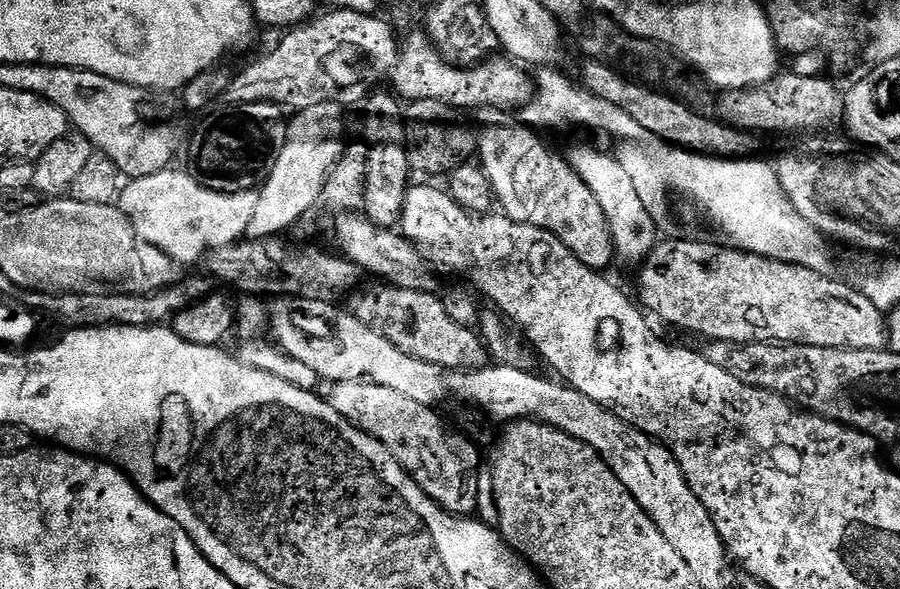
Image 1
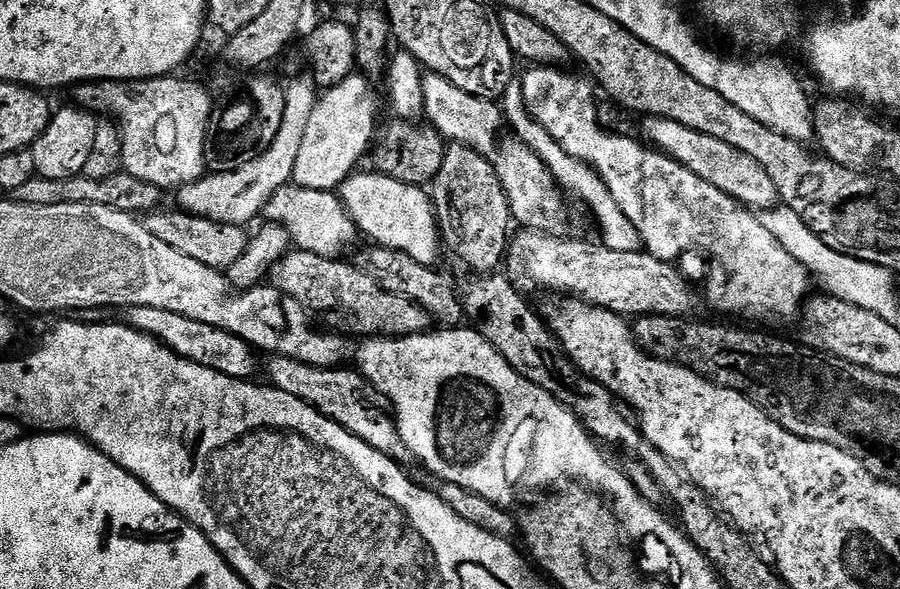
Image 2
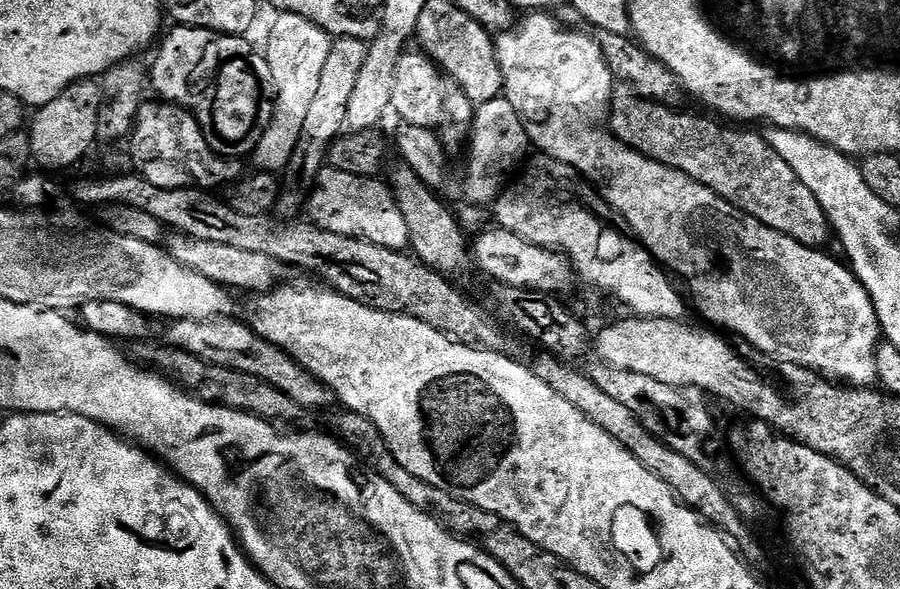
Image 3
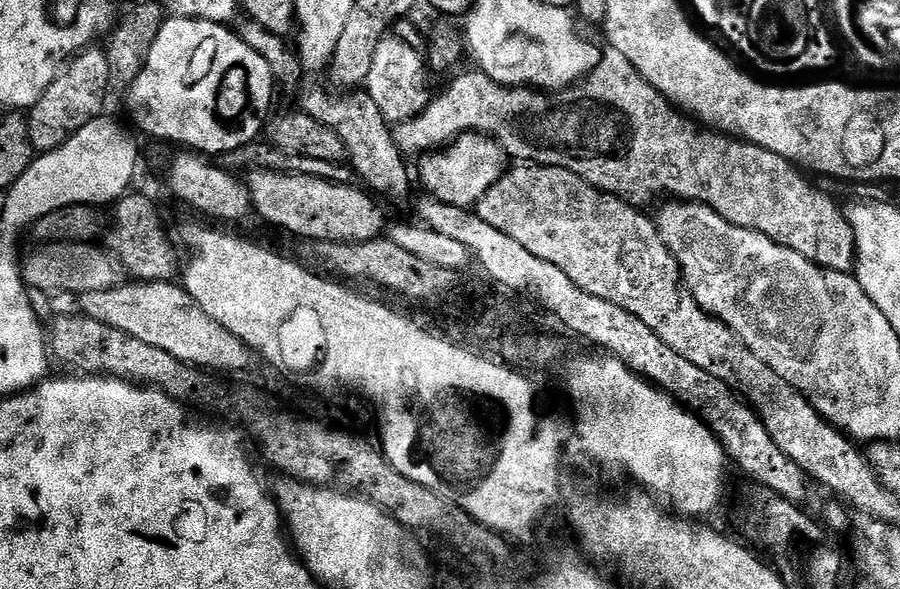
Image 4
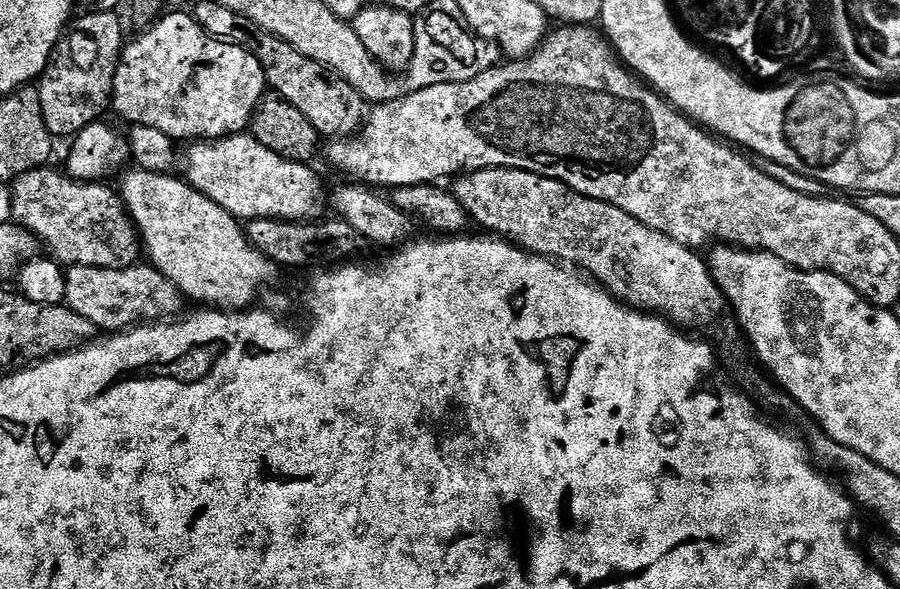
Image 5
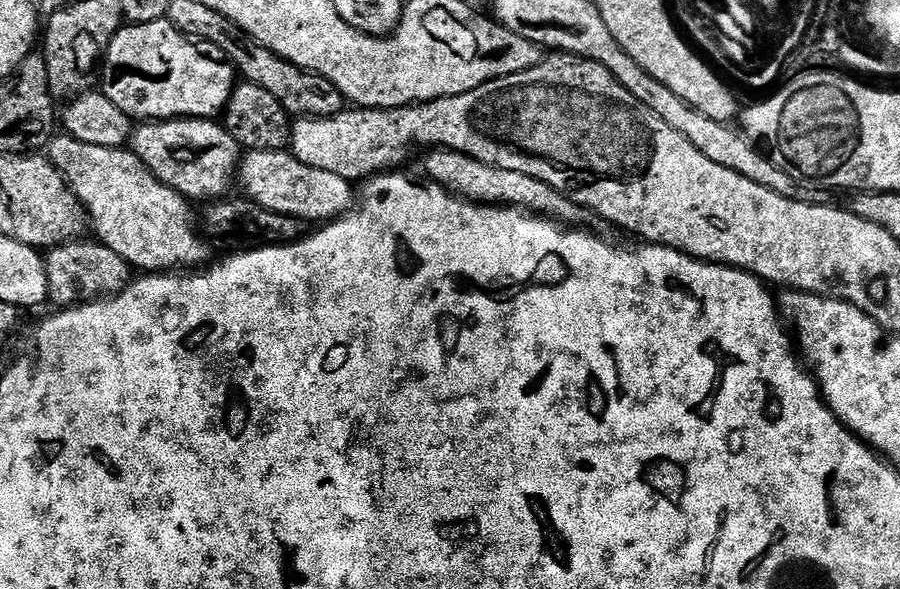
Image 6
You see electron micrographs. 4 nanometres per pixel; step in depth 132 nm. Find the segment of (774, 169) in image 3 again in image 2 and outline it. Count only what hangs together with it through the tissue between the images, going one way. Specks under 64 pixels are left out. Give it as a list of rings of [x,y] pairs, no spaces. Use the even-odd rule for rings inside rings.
[[[650,116],[643,124],[643,139],[653,149],[677,160],[679,164],[686,166],[686,170],[698,174],[702,182],[710,182],[710,186],[722,190],[722,194],[734,198],[749,210],[771,210],[777,207],[780,195],[770,174],[766,174],[766,170],[762,170],[762,162],[750,158],[750,154],[742,154],[742,150],[734,150],[734,146],[718,142],[718,138],[710,138],[710,134],[698,134],[698,130],[682,126],[682,122],[670,122],[666,118]]]

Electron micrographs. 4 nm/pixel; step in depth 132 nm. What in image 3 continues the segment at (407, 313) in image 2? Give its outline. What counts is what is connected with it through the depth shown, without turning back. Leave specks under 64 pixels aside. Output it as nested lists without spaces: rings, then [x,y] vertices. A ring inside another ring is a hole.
[[[183,234],[173,237],[173,240],[169,239],[166,244],[168,255],[173,256],[182,266],[202,274],[204,278],[227,290],[241,288],[244,292],[252,292],[251,294],[263,294],[271,292],[273,288],[287,285],[291,281],[288,279],[294,276],[293,269],[278,262],[278,258],[270,258],[270,254],[254,254],[251,250],[238,250],[235,246],[226,246],[219,242],[202,242]]]

